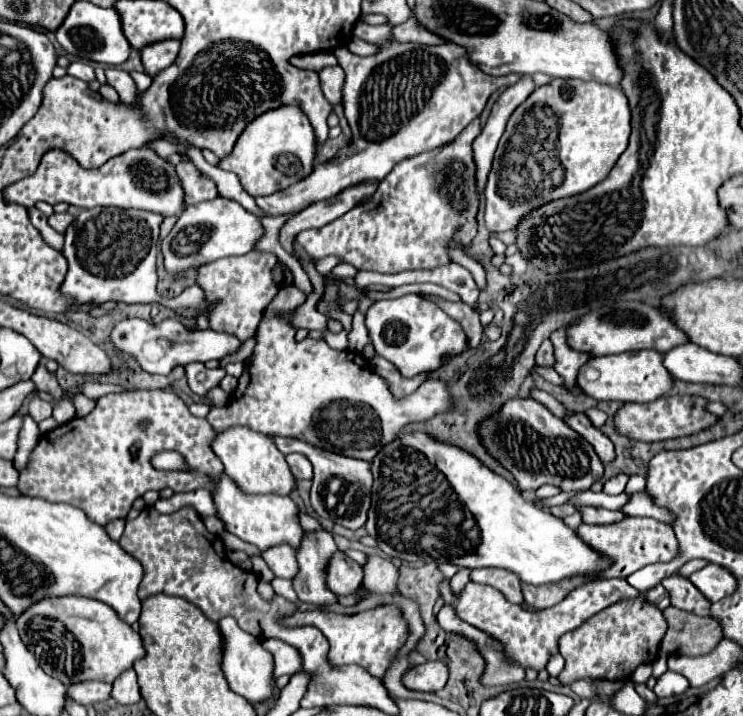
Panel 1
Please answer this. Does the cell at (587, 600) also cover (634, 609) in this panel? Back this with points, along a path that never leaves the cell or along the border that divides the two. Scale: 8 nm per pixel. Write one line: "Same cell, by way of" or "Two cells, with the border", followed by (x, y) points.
Two cells, with the border (566, 634), (582, 626), (583, 622), (594, 617), (595, 614), (606, 610), (609, 606), (620, 601), (636, 600), (640, 595)

